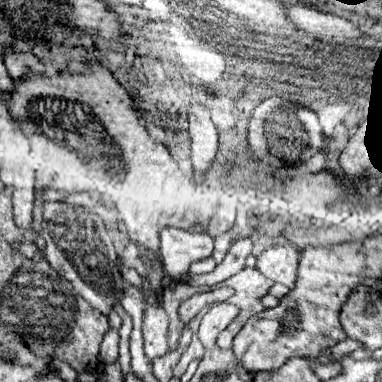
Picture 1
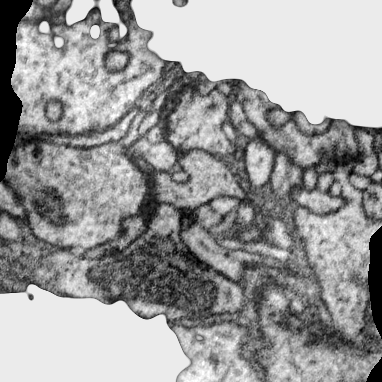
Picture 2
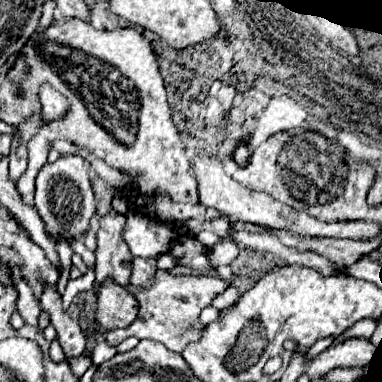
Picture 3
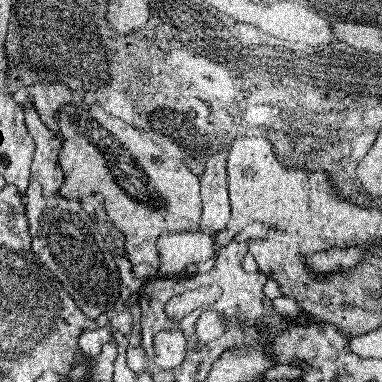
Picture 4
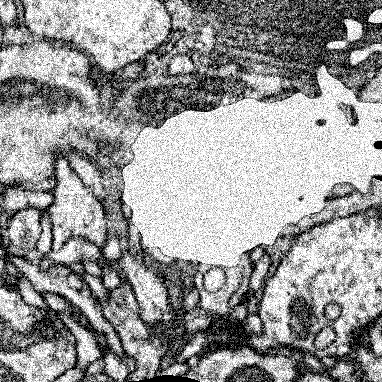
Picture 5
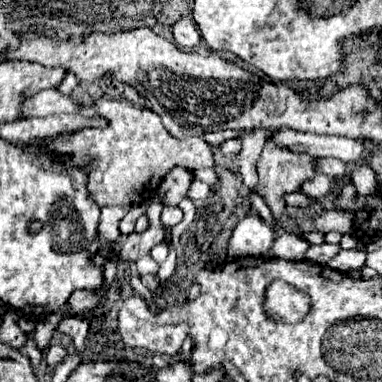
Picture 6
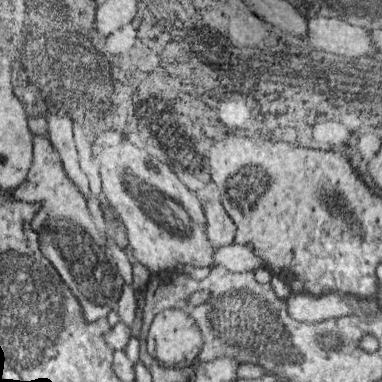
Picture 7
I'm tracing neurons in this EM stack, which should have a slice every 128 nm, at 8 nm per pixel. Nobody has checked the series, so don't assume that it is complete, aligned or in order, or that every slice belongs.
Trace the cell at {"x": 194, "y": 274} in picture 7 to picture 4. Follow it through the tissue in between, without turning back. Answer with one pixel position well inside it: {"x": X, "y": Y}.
{"x": 308, "y": 213}

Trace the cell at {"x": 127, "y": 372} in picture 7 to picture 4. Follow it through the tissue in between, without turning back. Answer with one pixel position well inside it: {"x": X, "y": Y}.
{"x": 103, "y": 367}

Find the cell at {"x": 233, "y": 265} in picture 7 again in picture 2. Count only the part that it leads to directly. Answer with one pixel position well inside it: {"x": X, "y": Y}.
{"x": 259, "y": 159}

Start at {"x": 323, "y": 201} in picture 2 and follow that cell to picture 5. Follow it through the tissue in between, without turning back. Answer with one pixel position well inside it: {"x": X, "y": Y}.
{"x": 112, "y": 251}

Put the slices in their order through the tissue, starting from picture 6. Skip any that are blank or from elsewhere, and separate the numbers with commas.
6, 2, 5, 3, 1, 4, 7

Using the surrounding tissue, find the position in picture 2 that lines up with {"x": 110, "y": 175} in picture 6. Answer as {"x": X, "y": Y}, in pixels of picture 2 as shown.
{"x": 111, "y": 176}

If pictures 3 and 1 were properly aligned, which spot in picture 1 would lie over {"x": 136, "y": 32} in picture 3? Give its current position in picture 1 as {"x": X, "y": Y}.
{"x": 75, "y": 53}

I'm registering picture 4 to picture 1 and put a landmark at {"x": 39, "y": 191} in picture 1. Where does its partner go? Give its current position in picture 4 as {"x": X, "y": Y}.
{"x": 34, "y": 191}

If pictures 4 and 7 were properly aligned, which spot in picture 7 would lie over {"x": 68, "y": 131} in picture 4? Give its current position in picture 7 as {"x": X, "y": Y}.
{"x": 65, "y": 130}

